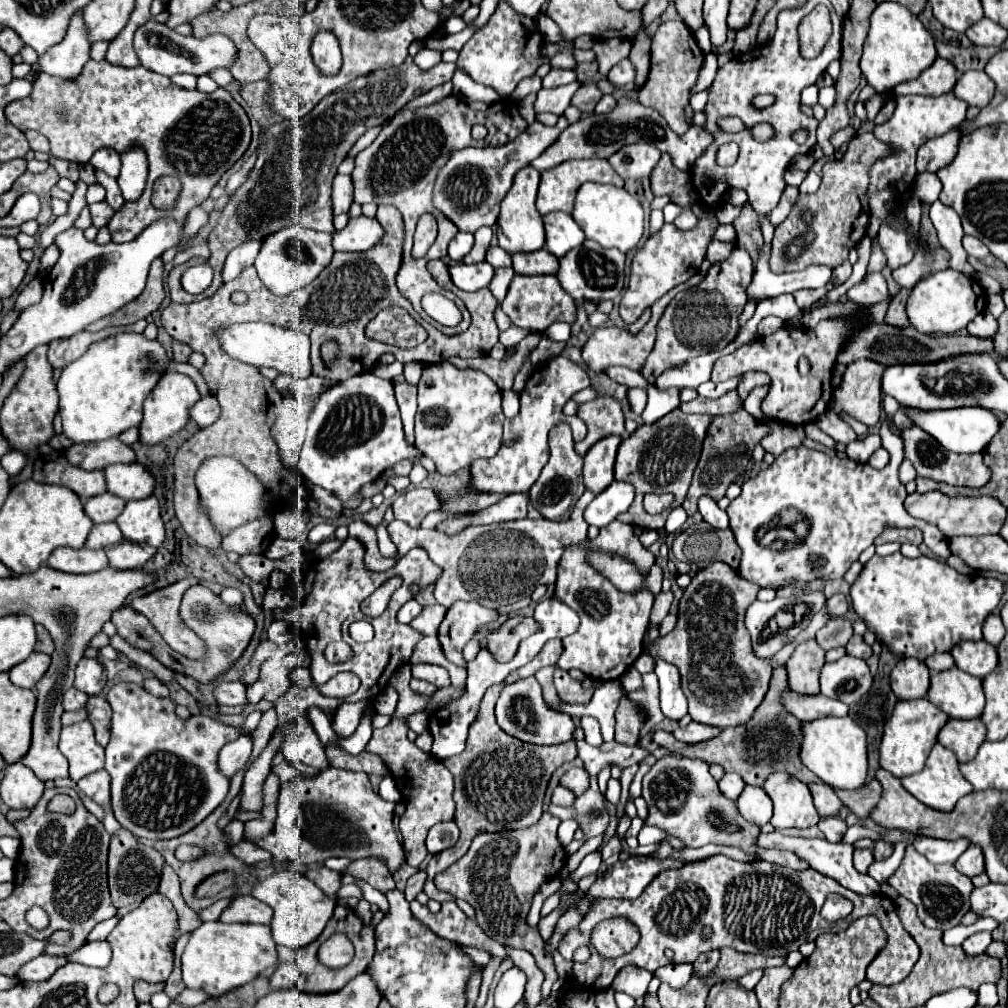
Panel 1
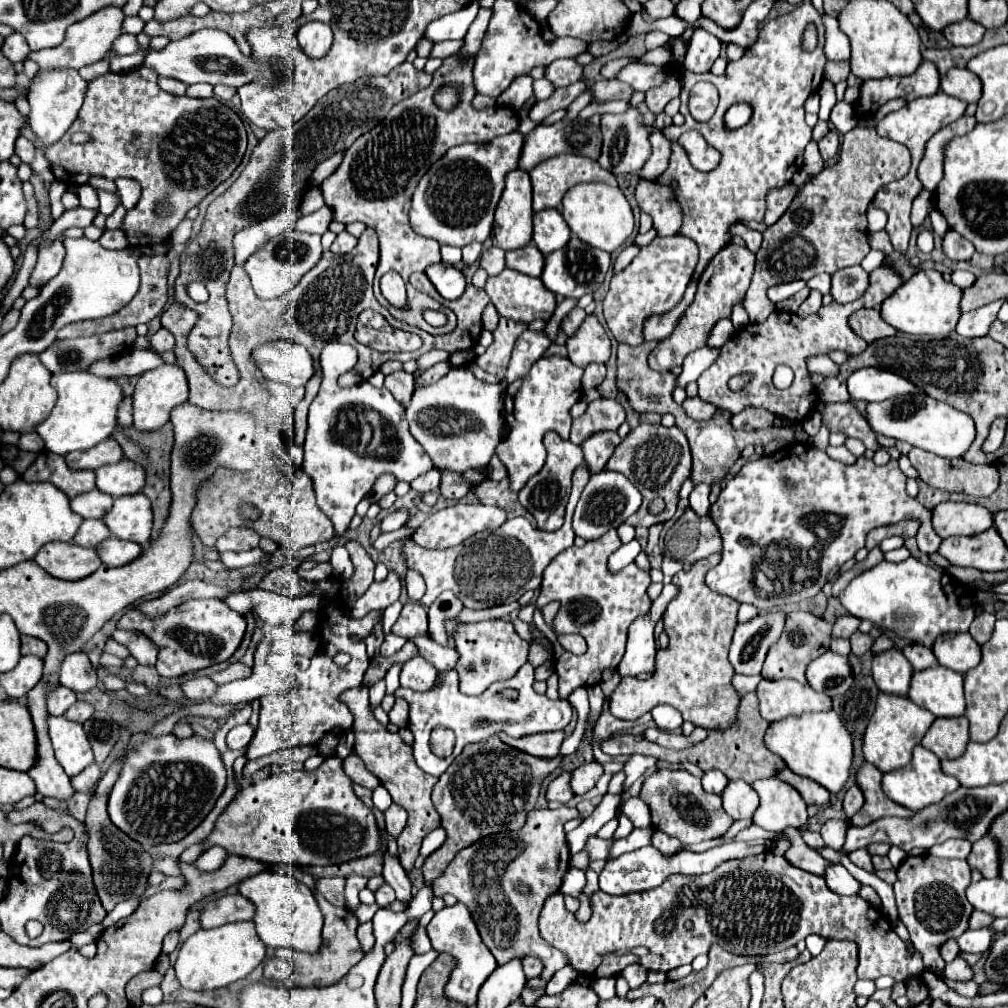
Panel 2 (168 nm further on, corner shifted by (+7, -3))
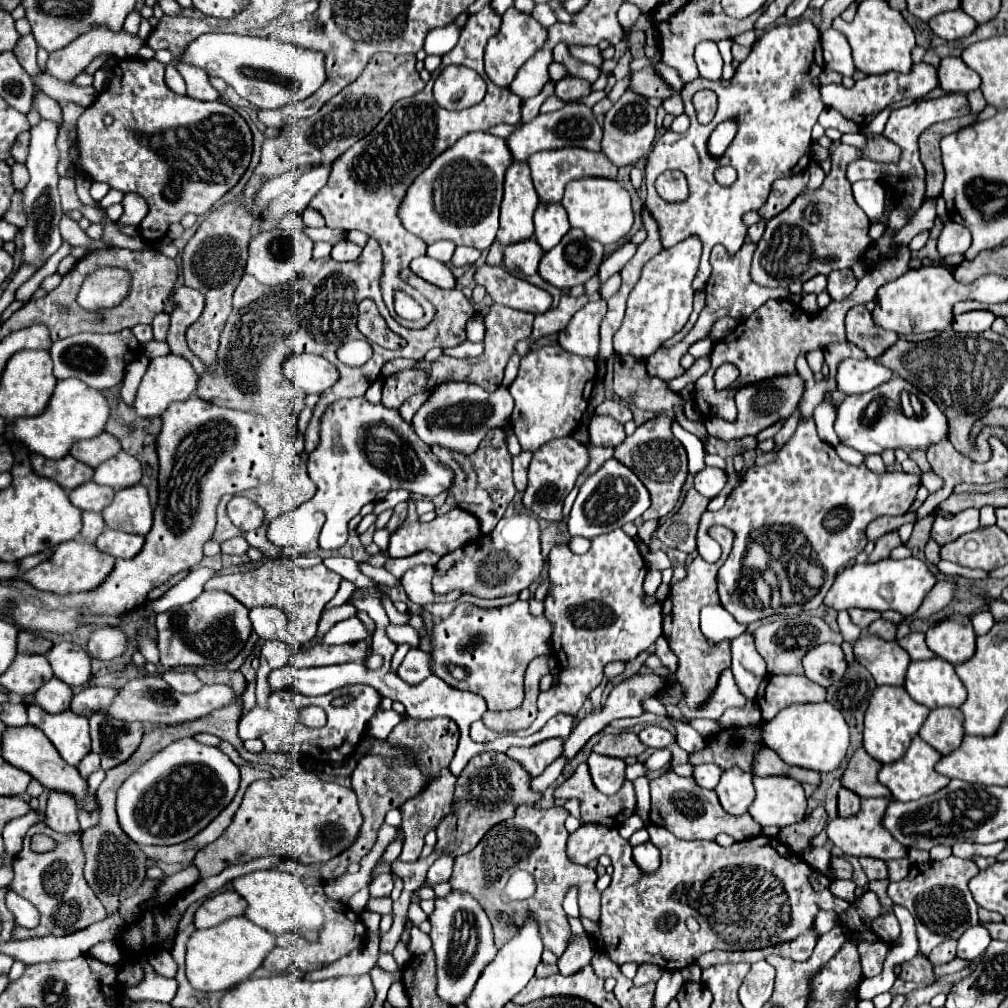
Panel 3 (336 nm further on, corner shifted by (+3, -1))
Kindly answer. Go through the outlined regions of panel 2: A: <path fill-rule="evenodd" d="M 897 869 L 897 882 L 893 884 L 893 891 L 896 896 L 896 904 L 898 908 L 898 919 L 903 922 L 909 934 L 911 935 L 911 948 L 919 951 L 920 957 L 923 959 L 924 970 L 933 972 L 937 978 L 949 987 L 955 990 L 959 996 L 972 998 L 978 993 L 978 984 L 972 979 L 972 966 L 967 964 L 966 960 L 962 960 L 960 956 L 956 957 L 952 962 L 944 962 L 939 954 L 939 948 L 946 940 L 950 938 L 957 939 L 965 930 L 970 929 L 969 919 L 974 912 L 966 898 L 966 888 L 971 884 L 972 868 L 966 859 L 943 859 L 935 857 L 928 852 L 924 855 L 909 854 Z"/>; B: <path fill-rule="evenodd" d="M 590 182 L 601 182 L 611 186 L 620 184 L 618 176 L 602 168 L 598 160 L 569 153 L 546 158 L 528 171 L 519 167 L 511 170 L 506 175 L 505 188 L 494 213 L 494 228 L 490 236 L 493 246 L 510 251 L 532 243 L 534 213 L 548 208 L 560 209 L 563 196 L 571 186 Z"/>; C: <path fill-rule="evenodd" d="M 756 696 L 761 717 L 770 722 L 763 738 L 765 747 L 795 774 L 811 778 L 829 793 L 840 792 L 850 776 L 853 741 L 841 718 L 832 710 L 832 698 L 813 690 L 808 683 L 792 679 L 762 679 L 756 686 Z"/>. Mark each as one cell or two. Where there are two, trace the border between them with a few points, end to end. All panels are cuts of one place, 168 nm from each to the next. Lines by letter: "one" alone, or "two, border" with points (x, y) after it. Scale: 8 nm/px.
A: two, border (946, 963), (943, 973), (948, 978), (960, 981), (972, 979)
B: two, border (528, 171), (531, 185), (531, 207), (534, 212)
C: two, border (831, 709), (791, 714), (770, 723)

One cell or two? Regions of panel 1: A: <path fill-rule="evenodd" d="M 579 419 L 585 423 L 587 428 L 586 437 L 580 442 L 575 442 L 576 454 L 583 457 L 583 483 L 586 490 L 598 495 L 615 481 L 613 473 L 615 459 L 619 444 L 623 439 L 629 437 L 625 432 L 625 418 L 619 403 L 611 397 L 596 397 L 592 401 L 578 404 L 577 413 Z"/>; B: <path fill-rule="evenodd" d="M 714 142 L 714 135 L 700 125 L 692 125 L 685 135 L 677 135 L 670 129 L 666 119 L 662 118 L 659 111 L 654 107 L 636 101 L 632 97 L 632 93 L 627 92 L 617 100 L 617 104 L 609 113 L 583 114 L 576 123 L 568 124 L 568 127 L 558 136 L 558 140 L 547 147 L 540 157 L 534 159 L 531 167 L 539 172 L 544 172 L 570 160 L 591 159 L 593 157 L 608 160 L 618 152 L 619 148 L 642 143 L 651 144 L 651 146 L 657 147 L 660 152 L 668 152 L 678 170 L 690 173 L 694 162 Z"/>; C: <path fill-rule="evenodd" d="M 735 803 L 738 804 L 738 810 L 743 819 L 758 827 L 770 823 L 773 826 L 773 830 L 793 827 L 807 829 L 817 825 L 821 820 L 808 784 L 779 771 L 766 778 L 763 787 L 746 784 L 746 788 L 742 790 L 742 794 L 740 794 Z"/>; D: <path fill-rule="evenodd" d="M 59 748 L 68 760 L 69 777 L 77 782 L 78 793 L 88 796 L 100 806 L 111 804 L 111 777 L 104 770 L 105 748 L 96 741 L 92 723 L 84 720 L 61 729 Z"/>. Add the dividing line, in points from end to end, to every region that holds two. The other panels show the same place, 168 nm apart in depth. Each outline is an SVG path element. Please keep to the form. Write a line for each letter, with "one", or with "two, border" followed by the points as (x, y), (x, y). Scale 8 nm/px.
A: two, border (622, 439), (613, 434), (600, 438), (585, 453), (584, 457)
B: one
C: two, border (763, 787), (772, 804), (770, 822)
D: two, border (103, 768), (85, 774), (76, 781)

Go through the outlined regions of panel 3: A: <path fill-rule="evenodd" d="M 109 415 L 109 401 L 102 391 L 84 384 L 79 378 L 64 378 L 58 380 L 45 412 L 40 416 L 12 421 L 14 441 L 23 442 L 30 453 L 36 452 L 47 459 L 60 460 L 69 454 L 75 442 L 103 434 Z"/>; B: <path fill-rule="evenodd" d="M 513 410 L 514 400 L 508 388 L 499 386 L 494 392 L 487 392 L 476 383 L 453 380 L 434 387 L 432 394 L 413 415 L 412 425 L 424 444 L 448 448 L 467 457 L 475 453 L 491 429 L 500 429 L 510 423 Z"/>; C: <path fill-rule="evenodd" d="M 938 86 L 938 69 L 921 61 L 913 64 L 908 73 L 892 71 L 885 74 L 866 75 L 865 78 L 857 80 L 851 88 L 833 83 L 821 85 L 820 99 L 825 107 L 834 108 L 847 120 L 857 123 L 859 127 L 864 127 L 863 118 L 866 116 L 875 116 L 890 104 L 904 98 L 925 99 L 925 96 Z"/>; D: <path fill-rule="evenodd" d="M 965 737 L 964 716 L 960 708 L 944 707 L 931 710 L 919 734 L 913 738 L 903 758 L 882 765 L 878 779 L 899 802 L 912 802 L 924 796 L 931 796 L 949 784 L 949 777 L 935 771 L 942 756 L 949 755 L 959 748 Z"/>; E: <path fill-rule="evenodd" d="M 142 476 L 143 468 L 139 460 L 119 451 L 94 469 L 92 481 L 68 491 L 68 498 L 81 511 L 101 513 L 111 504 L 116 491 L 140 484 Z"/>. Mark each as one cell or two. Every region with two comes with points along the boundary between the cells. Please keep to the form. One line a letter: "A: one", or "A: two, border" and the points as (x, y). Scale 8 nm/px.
A: one
B: one
C: one
D: two, border (918, 734), (930, 745), (942, 755)
E: two, border (92, 481), (108, 485), (116, 490)

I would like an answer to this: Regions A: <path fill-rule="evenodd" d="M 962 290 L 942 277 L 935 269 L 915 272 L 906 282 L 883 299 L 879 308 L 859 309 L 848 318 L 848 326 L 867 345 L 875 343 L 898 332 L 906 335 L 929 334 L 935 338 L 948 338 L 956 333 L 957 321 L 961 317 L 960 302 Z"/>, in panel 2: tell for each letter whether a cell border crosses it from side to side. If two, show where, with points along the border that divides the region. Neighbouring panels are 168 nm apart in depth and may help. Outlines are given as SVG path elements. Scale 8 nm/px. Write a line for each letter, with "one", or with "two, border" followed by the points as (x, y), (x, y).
A: two, border (879, 308), (880, 317), (898, 331)

